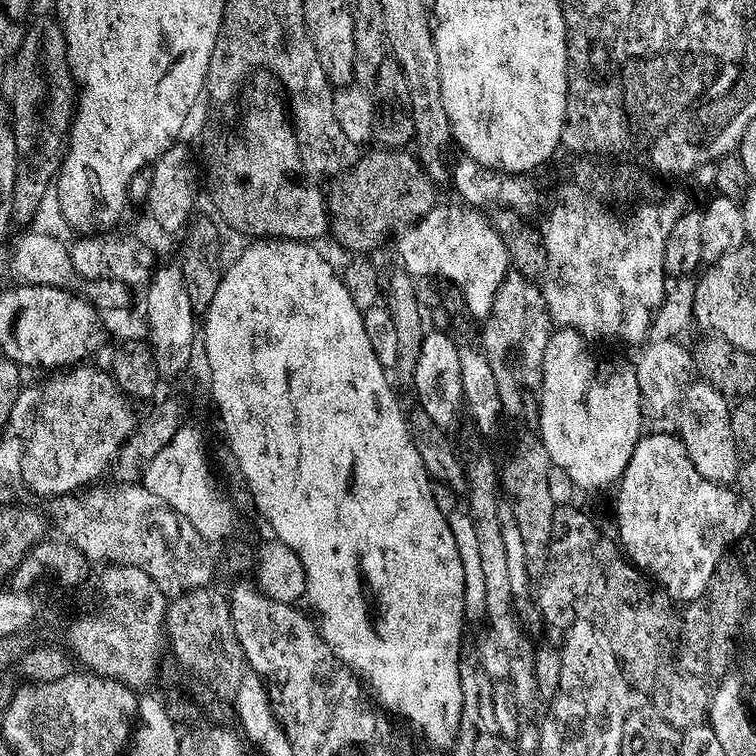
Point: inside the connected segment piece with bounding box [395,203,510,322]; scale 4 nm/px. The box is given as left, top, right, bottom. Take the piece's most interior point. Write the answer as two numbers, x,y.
460,244

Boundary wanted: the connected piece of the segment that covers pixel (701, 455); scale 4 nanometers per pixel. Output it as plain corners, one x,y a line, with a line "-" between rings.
700,378
688,386
680,404
678,435
698,474
725,486
733,485
739,479
742,460
732,433
730,400
714,385

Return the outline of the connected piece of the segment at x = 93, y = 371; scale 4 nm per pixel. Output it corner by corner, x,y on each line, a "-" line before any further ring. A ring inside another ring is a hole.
76,366
71,370
65,371
52,385
48,388
48,393
43,393
42,399
39,401
36,409
36,425
32,427
32,431
28,433
28,438
24,446
24,457
22,458
22,474
24,475
24,483
27,491
30,493
37,492
43,498
51,498
53,496
66,496
75,493
77,490
84,490
89,487
100,475
107,473
112,465
116,462
116,456
122,450
132,431
136,428
138,421
137,414
132,413
133,405
129,403
123,392
116,387
116,383
112,381
111,375
107,371
99,372
96,368
88,368
89,366

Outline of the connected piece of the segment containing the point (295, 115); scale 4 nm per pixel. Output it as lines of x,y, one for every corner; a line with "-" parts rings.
286,94
286,107
292,127
296,129
305,176
316,182
331,182
360,161
361,149
346,138
342,126
338,126
338,118
334,118
334,95
331,98
302,98

